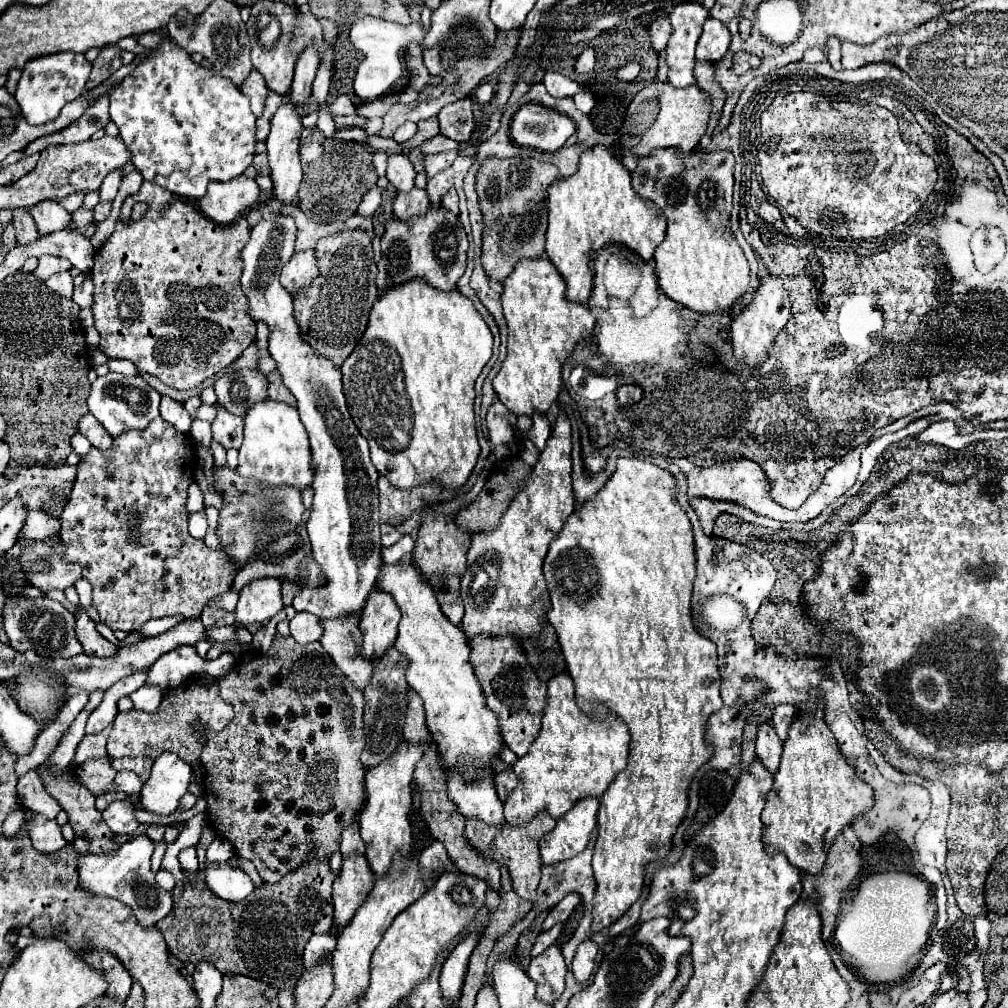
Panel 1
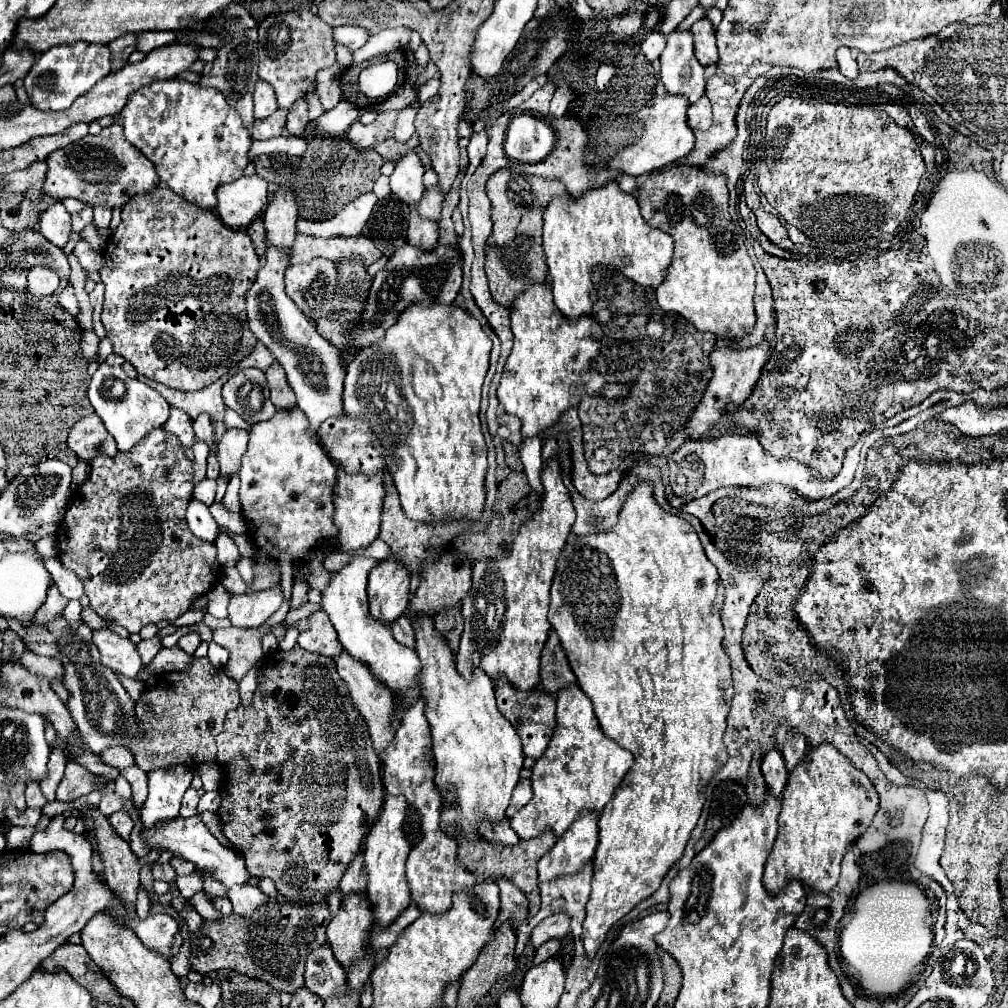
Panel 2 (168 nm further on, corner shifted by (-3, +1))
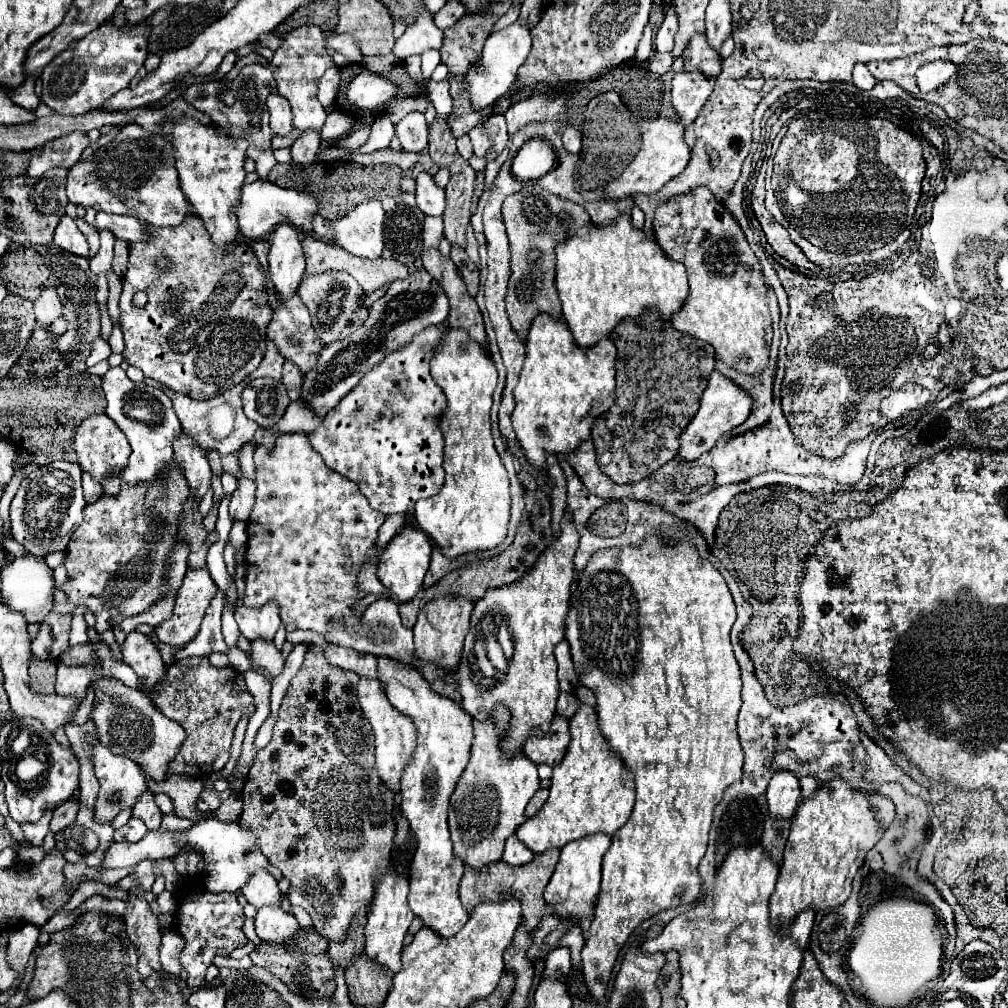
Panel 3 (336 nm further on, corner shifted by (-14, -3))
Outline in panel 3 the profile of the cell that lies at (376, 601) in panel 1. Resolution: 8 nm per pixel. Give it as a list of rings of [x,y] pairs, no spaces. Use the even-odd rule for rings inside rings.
[[[404,526],[384,548],[380,560],[378,560],[378,578],[384,584],[386,592],[394,598],[398,598],[400,602],[412,600],[418,590],[422,588],[422,580],[424,574],[428,570],[430,564],[430,554],[432,554],[432,542],[426,536],[426,532],[422,532],[420,528],[414,526]]]

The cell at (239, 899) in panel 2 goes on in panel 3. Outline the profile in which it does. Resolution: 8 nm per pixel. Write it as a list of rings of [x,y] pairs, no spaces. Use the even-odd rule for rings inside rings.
[[[280,906],[260,908],[254,924],[260,940],[268,944],[292,944],[300,930],[298,920],[292,914],[286,914]]]

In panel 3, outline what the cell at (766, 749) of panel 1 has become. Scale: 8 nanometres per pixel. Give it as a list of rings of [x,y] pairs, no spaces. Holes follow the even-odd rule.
[[[776,772],[766,790],[768,814],[774,818],[790,820],[796,814],[800,798],[802,794],[798,778],[790,772]]]

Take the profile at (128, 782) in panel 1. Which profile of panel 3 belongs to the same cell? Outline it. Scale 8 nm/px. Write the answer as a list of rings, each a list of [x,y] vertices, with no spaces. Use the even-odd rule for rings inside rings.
[[[70,800],[70,804],[62,804],[62,808],[56,808],[54,814],[52,814],[50,830],[52,830],[52,832],[64,830],[68,824],[74,822],[76,814],[78,814],[78,802],[76,802],[76,800]]]

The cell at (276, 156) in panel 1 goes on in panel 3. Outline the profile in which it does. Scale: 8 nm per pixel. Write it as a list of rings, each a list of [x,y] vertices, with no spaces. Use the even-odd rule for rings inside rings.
[[[282,224],[282,228],[276,228],[270,238],[270,282],[274,292],[282,298],[294,296],[304,276],[304,252],[300,242],[300,232],[286,228],[286,224]]]

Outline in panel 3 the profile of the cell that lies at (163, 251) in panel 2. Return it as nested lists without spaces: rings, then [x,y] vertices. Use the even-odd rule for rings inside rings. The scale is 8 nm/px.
[[[190,216],[174,228],[150,226],[150,232],[154,232],[150,244],[130,244],[128,272],[120,296],[120,328],[126,342],[122,356],[130,366],[140,368],[146,378],[158,380],[172,392],[182,392],[196,400],[222,394],[252,374],[266,352],[266,328],[272,320],[272,308],[268,306],[264,272],[258,268],[258,260],[254,260],[254,252],[250,252],[246,244],[238,244],[230,254],[214,248],[214,242],[198,216]],[[162,256],[174,264],[170,272],[154,268],[154,260]],[[140,290],[148,294],[148,304],[142,310],[132,304],[132,296]]]

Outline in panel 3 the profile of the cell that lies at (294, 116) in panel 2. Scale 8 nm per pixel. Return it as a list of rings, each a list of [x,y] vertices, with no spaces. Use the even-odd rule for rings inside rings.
[[[302,132],[302,136],[290,148],[292,150],[292,162],[294,164],[302,164],[302,166],[314,164],[320,146],[322,146],[320,134],[316,134],[316,132]]]

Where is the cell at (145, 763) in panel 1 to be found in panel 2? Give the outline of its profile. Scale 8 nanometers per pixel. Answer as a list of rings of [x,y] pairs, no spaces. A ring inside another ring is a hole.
[[[129,766],[129,768],[121,770],[121,776],[125,776],[125,780],[131,784],[133,802],[137,808],[141,808],[143,800],[147,798],[147,774],[137,766]]]

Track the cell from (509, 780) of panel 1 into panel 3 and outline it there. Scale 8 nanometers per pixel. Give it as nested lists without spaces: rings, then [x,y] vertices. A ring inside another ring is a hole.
[[[540,788],[540,790],[530,798],[530,804],[526,806],[526,816],[532,818],[532,816],[544,806],[546,800],[548,800],[548,790],[546,790],[546,788]]]

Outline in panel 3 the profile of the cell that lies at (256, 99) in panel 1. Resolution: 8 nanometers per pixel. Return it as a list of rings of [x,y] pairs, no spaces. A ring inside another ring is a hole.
[[[270,94],[266,100],[266,106],[270,112],[270,128],[274,136],[292,134],[294,126],[292,126],[292,110],[290,110],[288,100],[280,94]]]

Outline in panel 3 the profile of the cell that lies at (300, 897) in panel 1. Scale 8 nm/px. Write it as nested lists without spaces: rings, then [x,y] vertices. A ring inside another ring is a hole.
[[[298,930],[298,932],[302,932],[302,936],[298,936],[298,944],[286,944],[286,948],[278,948],[276,944],[262,944],[262,942],[260,942],[260,944],[254,948],[254,952],[250,954],[250,958],[252,958],[252,962],[254,962],[256,966],[268,970],[272,976],[276,976],[278,980],[282,980],[282,984],[286,984],[288,990],[294,992],[294,994],[298,994],[298,996],[302,996],[302,998],[310,998],[310,1000],[312,1000],[312,998],[330,998],[330,996],[334,994],[334,990],[336,990],[336,982],[334,982],[334,968],[332,968],[328,956],[326,956],[328,940],[322,938],[322,936],[318,936],[316,930],[312,930],[312,932]]]

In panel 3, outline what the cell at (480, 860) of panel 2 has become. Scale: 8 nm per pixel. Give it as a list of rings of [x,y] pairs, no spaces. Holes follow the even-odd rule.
[[[556,848],[556,850],[548,850],[544,854],[536,854],[530,864],[518,866],[518,868],[500,860],[498,864],[490,864],[490,868],[482,868],[482,872],[464,872],[462,882],[460,882],[460,900],[466,908],[466,912],[470,914],[474,910],[474,906],[482,904],[482,902],[502,902],[508,898],[516,898],[522,902],[522,924],[528,932],[532,932],[544,914],[546,902],[544,902],[542,894],[554,872],[554,866],[558,864],[558,854],[560,854],[560,850]]]

